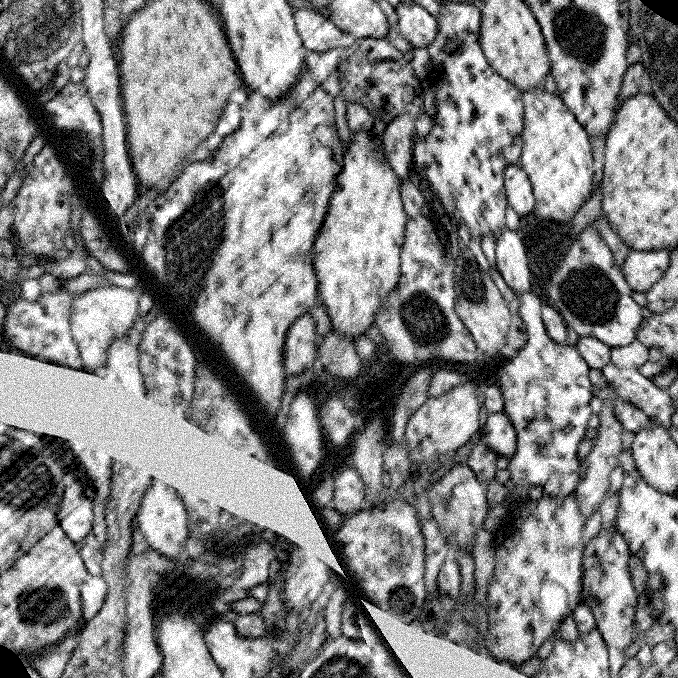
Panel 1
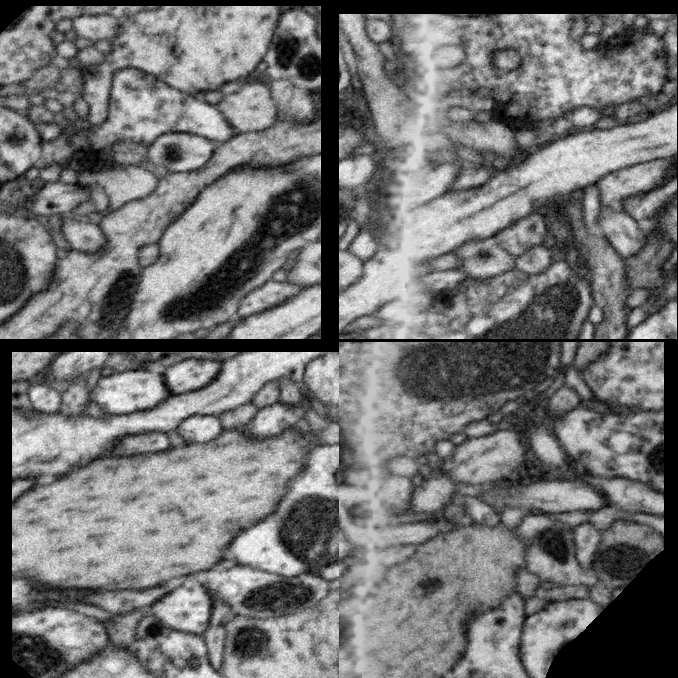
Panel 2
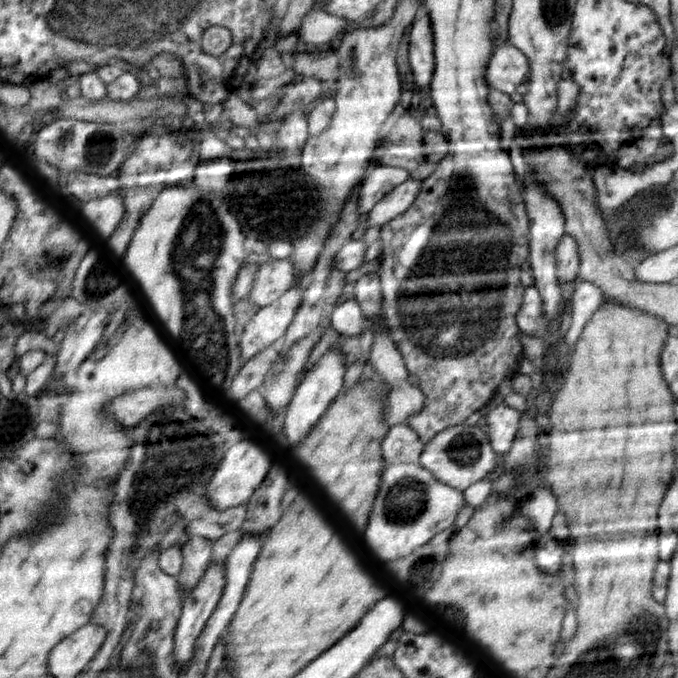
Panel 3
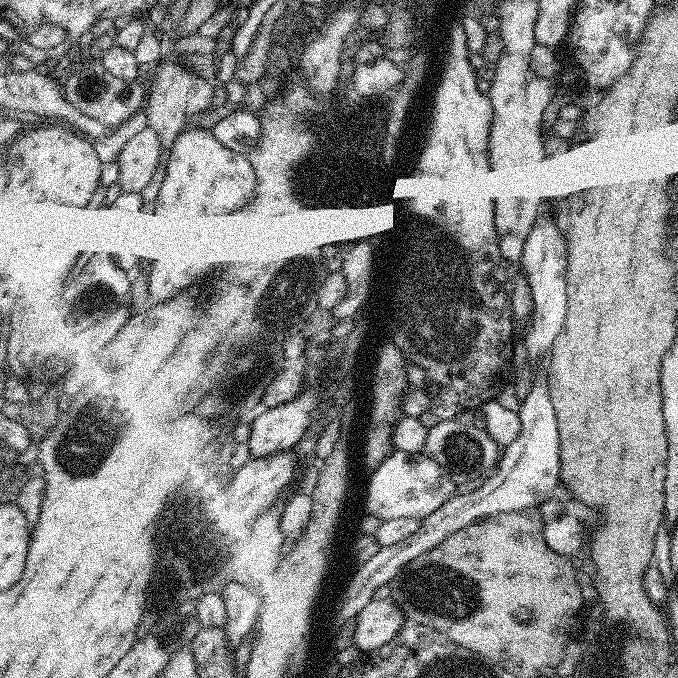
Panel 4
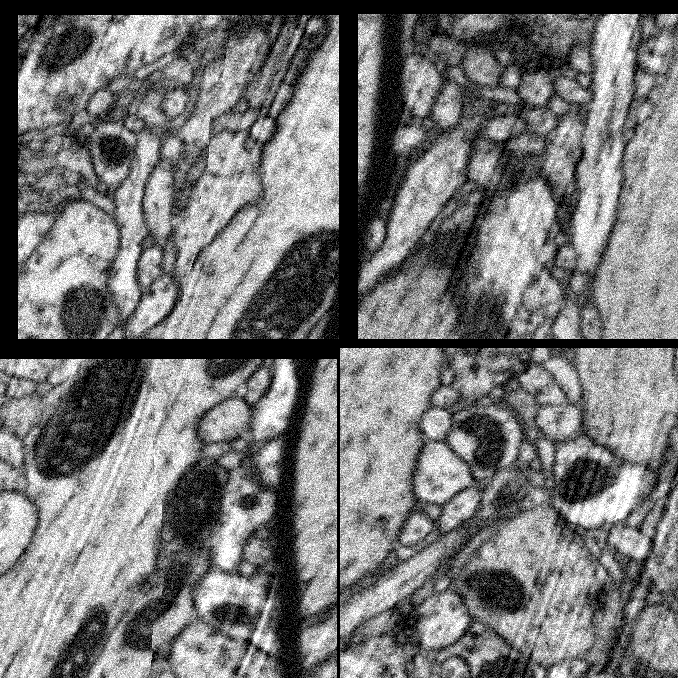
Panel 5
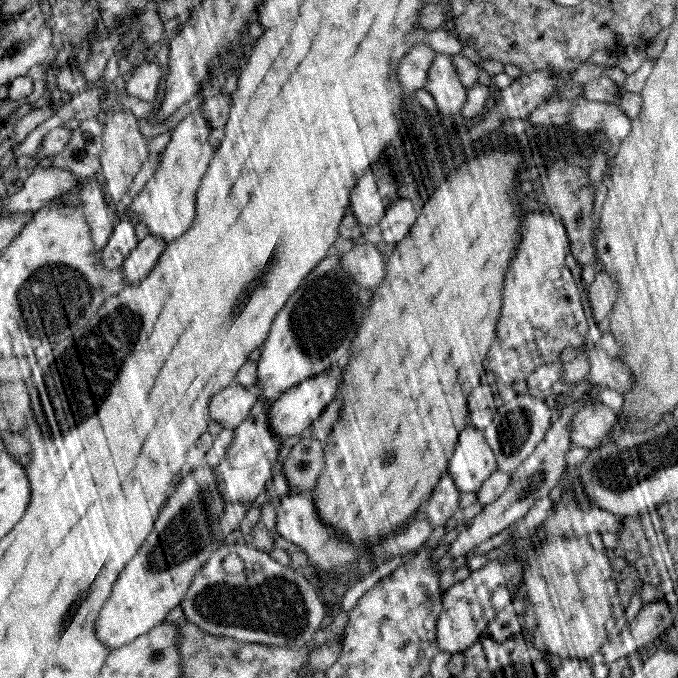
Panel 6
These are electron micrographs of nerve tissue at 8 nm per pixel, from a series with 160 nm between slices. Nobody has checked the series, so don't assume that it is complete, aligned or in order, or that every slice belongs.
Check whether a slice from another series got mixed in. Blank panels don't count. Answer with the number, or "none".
1

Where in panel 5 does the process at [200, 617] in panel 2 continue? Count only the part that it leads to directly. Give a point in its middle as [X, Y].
[443, 619]

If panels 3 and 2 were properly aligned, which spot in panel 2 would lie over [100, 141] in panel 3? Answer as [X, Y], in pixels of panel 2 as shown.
[311, 50]

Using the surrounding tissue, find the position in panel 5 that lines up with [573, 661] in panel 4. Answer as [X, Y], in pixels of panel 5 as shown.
[587, 642]

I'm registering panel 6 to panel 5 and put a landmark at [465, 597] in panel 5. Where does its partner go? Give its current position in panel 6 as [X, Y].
[476, 590]

